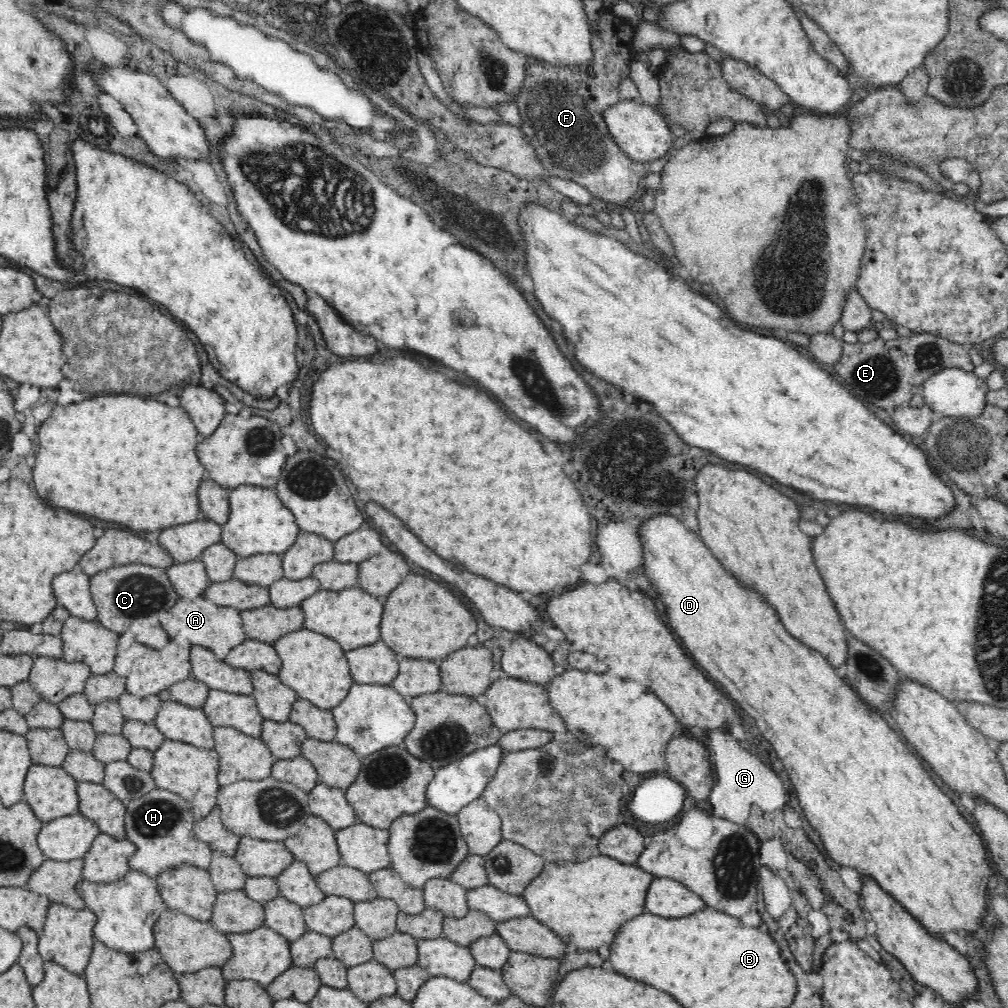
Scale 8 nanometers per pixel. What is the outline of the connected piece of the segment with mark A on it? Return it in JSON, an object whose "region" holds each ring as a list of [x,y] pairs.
{"region":[[[197,597],[192,600],[179,599],[170,610],[158,613],[158,622],[168,633],[169,642],[180,640],[194,646],[203,646],[210,649],[217,659],[223,660],[231,647],[238,646],[247,639],[239,613],[237,608],[220,607]]]}

